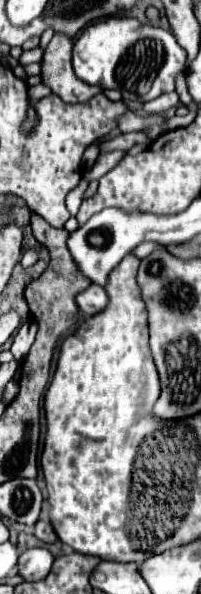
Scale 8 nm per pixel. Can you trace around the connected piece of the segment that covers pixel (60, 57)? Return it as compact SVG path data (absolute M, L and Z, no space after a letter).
M55 34L43 54L41 80L45 86L51 88L53 94L63 98L65 102L83 102L103 90L99 86L89 86L75 76L71 66L71 50L73 38L65 38L65 34Z

